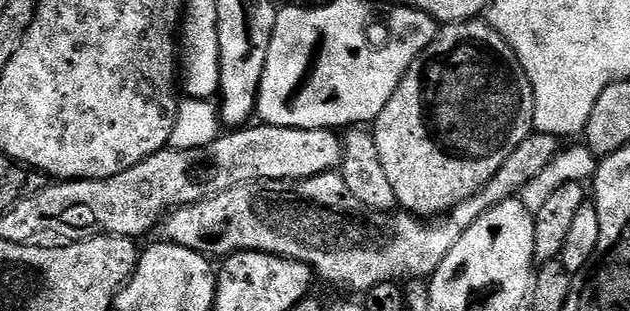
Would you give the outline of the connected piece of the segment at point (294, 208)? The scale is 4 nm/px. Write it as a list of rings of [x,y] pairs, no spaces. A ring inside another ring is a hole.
[[[532,132],[519,145],[517,152],[513,152],[513,156],[509,156],[509,160],[505,160],[505,164],[497,168],[497,176],[493,176],[489,184],[485,184],[476,194],[469,196],[469,200],[430,220],[406,212],[384,212],[369,208],[361,204],[361,200],[357,200],[353,192],[349,192],[349,184],[345,184],[342,173],[332,172],[296,182],[285,180],[246,182],[237,184],[237,188],[229,188],[217,196],[206,198],[204,202],[192,206],[178,206],[165,219],[166,237],[179,246],[208,256],[216,256],[215,254],[226,256],[242,250],[276,254],[282,258],[305,263],[318,277],[320,274],[327,282],[337,282],[341,286],[348,286],[349,289],[360,292],[369,291],[377,284],[386,282],[399,282],[412,278],[427,280],[434,274],[441,260],[449,256],[453,244],[457,244],[457,240],[461,240],[461,236],[465,236],[465,232],[469,232],[469,228],[473,228],[473,224],[477,224],[477,220],[481,220],[481,216],[485,216],[489,208],[522,195],[525,184],[529,184],[533,176],[543,172],[558,156],[560,149],[560,139],[554,134]]]

